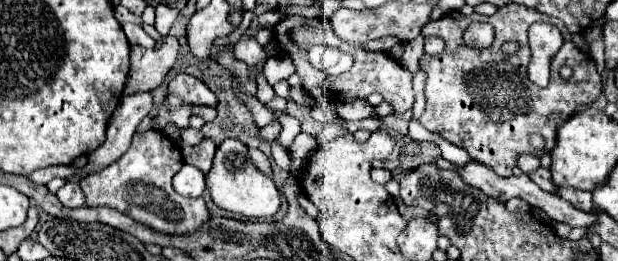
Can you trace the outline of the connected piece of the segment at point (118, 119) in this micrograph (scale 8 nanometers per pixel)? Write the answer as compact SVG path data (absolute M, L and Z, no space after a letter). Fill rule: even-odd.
M135 92L129 98L125 96L119 108L113 112L113 118L109 120L107 140L97 150L93 150L93 154L87 156L89 162L85 168L81 168L81 176L97 172L113 164L117 158L121 158L129 148L139 122L151 112L151 108L153 108L151 92Z

